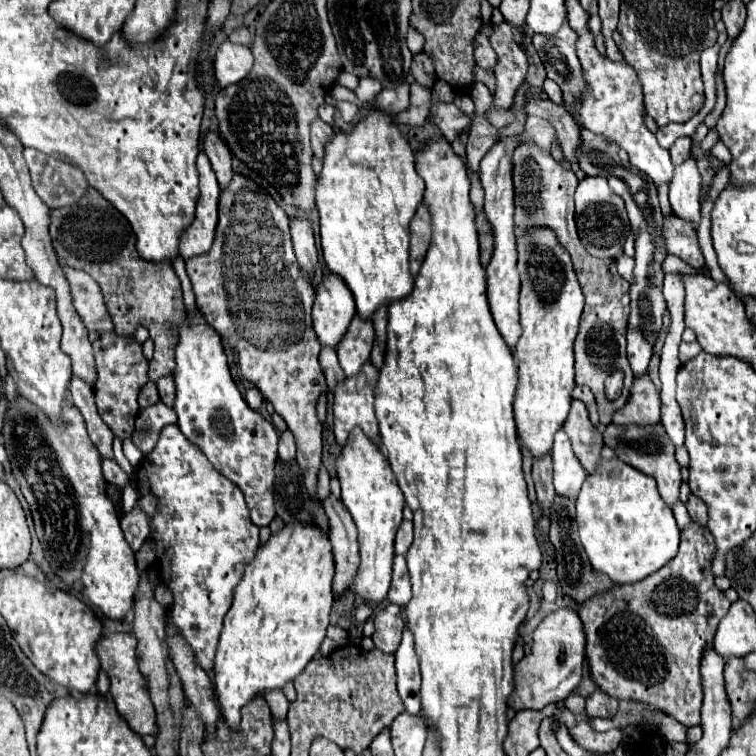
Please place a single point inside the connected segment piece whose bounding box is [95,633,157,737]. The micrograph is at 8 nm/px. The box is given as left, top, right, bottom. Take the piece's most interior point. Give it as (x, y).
(116, 652)

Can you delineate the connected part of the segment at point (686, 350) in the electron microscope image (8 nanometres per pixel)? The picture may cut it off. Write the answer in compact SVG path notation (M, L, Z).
M697 341L692 343L681 343L681 347L679 347L679 359L681 359L681 363L687 362L689 359L692 359L700 353L702 350L701 346Z

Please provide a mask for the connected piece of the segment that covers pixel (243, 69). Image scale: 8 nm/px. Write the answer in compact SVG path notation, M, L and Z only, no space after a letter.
M223 41L215 53L215 77L219 87L227 87L239 83L253 67L251 49L245 45L235 45L231 41Z

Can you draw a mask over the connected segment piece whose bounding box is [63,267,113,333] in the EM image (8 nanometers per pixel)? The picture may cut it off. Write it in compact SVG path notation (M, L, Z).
M65 267L63 271L65 271L71 291L73 291L73 305L77 309L79 317L83 319L85 327L89 331L97 331L97 333L113 331L113 321L105 309L105 301L103 301L97 281L91 275L71 269L71 267Z

